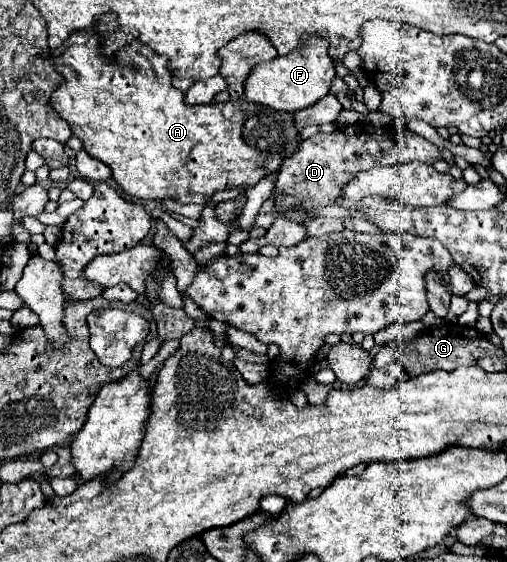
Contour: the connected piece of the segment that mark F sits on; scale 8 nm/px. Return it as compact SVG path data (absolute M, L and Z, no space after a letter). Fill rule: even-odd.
M305 34L295 50L291 50L287 56L277 56L269 62L261 62L253 66L251 74L245 80L245 96L249 102L257 102L263 106L269 106L273 110L283 112L297 112L303 110L317 100L321 100L335 78L333 60L327 54L327 40Z

